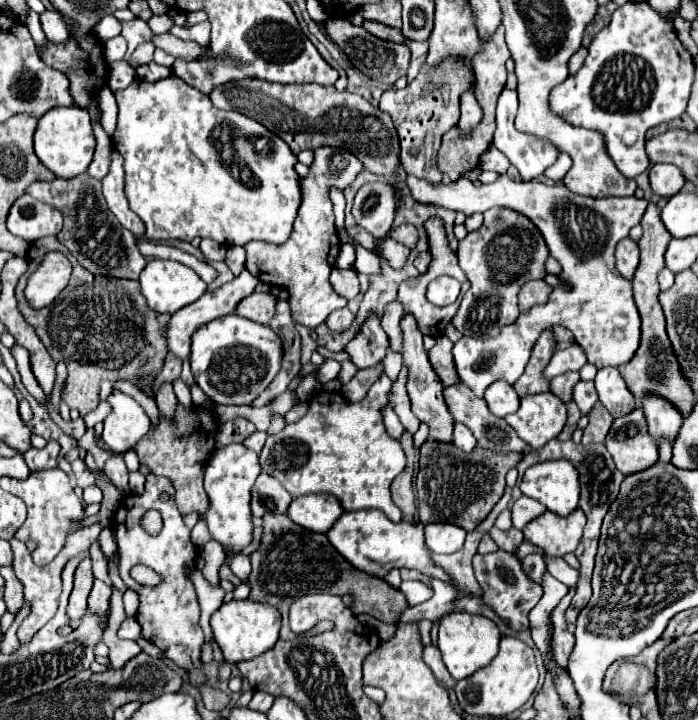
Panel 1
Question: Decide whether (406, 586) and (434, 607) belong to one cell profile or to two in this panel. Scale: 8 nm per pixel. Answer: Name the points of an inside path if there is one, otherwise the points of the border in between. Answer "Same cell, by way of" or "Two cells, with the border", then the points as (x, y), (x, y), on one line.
Two cells, with the border (408, 606), (420, 605), (421, 603), (427, 602), (433, 596), (433, 587)

